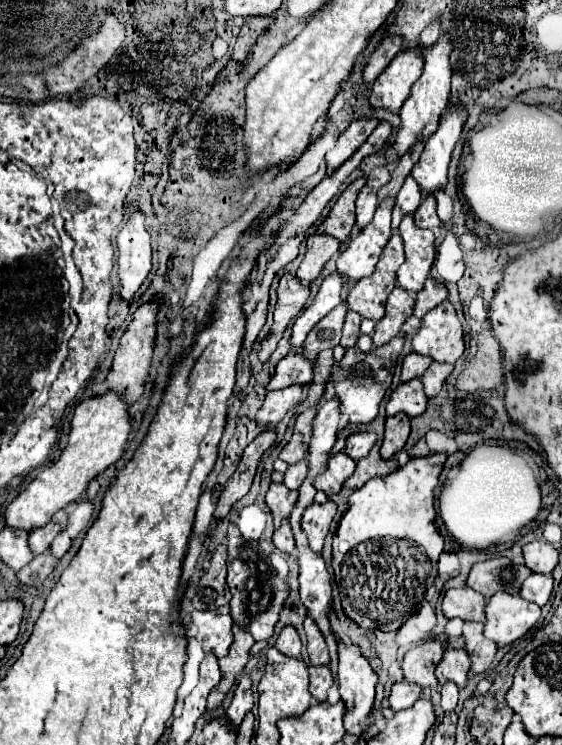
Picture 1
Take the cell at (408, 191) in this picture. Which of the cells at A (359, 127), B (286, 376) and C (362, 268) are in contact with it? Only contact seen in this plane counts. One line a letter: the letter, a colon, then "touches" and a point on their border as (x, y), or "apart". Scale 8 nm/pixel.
A: apart
B: apart
C: touches (391, 214)

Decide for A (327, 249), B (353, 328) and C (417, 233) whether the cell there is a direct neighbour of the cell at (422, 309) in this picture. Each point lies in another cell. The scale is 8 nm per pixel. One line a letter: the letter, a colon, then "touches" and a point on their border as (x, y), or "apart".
A: apart
B: apart
C: touches (423, 286)

